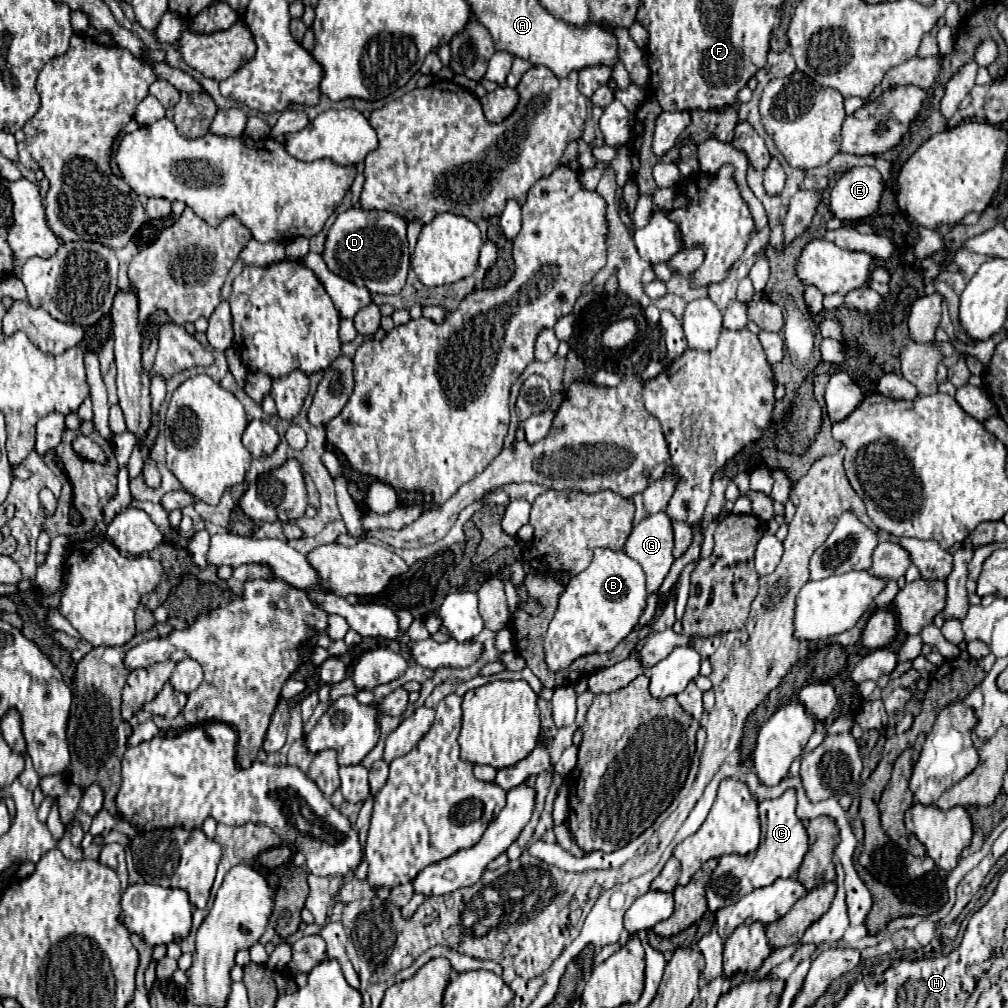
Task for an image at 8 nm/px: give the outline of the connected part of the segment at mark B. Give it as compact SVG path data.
M596 548L594 550L594 558L592 564L570 578L570 582L566 584L564 594L560 596L560 604L558 610L550 622L550 628L546 632L546 640L544 640L544 660L550 672L560 672L566 670L568 666L584 656L584 654L592 654L592 652L610 652L620 640L624 640L638 624L638 618L646 606L646 584L644 584L644 572L642 566L628 558L624 550L608 550L608 548Z

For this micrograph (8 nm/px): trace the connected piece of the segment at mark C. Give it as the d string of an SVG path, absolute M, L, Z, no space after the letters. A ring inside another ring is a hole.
M788 788L780 798L764 800L758 804L761 824L760 843L758 850L748 856L722 856L718 866L714 868L710 882L706 884L706 900L708 910L716 912L718 908L730 906L738 902L748 892L770 886L778 878L790 878L798 872L804 854L808 850L808 836L802 822L794 814L796 810L796 792Z

